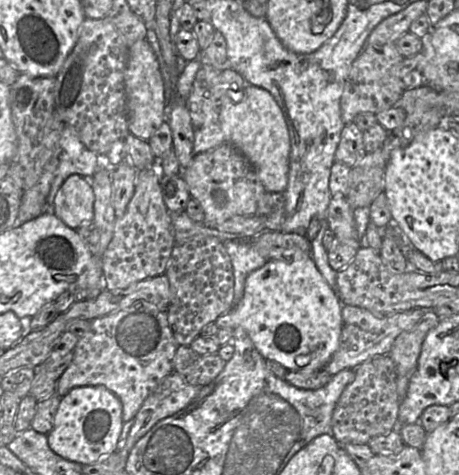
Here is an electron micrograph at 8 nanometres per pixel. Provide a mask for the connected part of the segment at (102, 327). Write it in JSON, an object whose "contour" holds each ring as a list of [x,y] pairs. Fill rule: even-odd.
{"contour":[[[135,302],[119,311],[91,321],[90,330],[79,338],[73,350],[73,360],[56,383],[56,393],[61,397],[71,389],[81,386],[104,386],[115,394],[122,404],[123,423],[135,417],[144,400],[158,384],[173,372],[173,358],[179,347],[168,323],[166,311],[148,302]]]}

